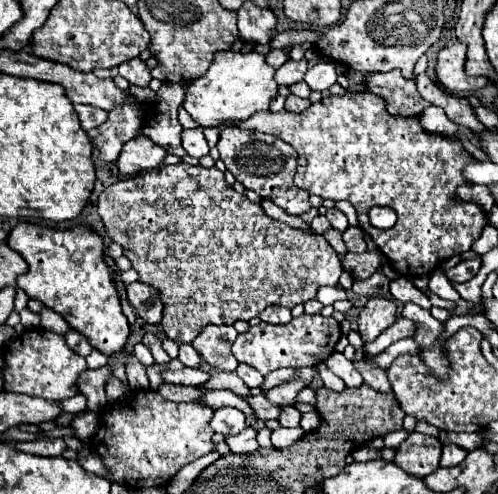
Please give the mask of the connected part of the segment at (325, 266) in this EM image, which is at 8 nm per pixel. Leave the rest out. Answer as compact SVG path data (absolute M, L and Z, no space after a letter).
M176 164L176 166L158 166L150 172L140 172L138 176L134 178L128 178L128 180L122 180L122 182L116 182L116 184L110 184L100 196L98 196L98 214L106 226L106 234L110 236L112 242L120 244L124 248L124 256L132 262L132 268L138 272L138 280L144 282L144 284L150 284L152 288L158 290L160 298L162 298L162 304L164 304L164 318L160 322L160 330L176 340L178 344L190 344L204 326L208 324L234 324L236 320L250 320L250 318L256 318L266 306L272 306L272 304L278 304L278 306L286 306L286 308L292 308L296 304L304 304L306 300L314 298L318 288L320 286L336 286L338 284L338 278L342 274L342 262L338 258L338 254L334 252L334 248L320 236L320 234L308 234L308 232L302 232L302 230L296 230L296 228L290 228L288 224L284 222L278 222L278 220L272 220L268 218L260 204L254 204L250 202L244 194L238 194L232 186L226 184L224 180L224 174L218 170L218 168L202 168L202 166L190 166L190 164Z

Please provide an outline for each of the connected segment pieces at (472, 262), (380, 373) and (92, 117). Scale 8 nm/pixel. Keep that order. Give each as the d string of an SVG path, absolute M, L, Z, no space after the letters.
M480 258L462 260L458 266L444 270L444 274L446 274L446 278L448 278L450 282L466 282L466 280L474 278L474 274L476 274L478 268L480 268L480 262L482 262Z
M366 358L356 360L354 364L368 364L368 366L356 366L356 370L360 370L360 374L362 374L362 378L364 378L364 384L368 384L370 388L374 388L374 390L378 390L378 392L388 392L388 390L392 390L384 368L380 368L378 364L374 364L374 362L366 360Z
M76 104L74 106L78 112L78 118L82 122L82 128L88 132L92 128L98 128L100 124L104 124L104 120L108 118L108 112L100 110L100 108L92 108L92 106L84 106L84 104Z

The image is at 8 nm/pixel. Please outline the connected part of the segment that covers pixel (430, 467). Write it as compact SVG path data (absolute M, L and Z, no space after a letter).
M412 432L398 446L394 462L408 474L424 478L440 468L440 450L442 442L438 438Z

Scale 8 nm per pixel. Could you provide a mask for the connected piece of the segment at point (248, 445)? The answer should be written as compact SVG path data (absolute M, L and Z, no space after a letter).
M252 426L244 428L240 434L236 436L226 436L224 438L230 452L240 452L240 454L250 454L250 452L256 452L260 446L258 446L258 440L256 440L256 430Z

